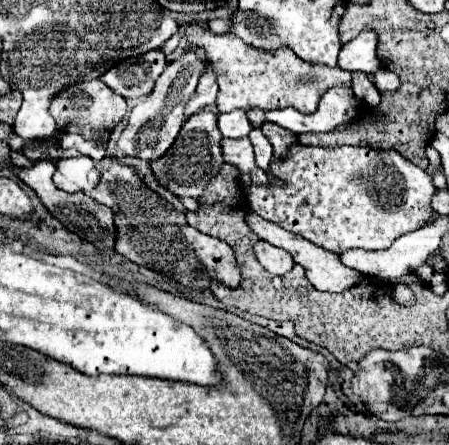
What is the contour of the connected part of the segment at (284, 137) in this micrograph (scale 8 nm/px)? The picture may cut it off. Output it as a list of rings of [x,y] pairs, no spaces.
[[[270,121],[262,125],[262,133],[266,135],[266,139],[274,147],[274,157],[272,157],[274,161],[284,159],[288,149],[298,143],[298,135],[294,135],[292,131],[288,131],[288,129],[284,129],[284,127],[276,125],[276,123],[270,123]]]

